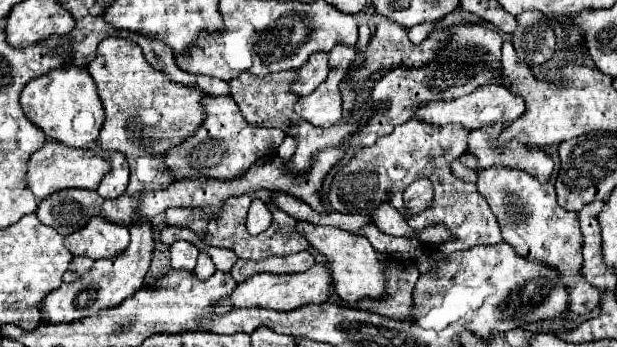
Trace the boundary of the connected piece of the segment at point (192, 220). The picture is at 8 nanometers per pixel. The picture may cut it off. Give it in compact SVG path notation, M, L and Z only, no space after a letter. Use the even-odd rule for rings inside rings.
M260 189L254 193L244 193L238 197L228 197L228 201L224 201L222 209L220 209L220 219L210 219L204 211L200 209L180 209L180 207L172 207L166 211L166 225L178 225L178 227L188 227L192 229L204 243L214 245L214 247L226 247L232 249L240 259L266 259L272 255L292 255L292 253L300 253L304 249L308 249L308 241L296 233L296 219L290 217L288 213L284 213L282 209L278 209L272 203L272 191L268 189ZM254 199L260 199L268 205L270 213L272 213L272 225L260 233L260 235L250 235L246 231L246 213L248 207Z

